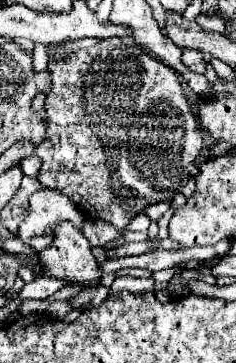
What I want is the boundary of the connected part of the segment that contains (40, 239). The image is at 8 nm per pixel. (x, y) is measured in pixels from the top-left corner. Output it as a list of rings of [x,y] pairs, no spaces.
[[[41,189],[29,197],[29,213],[19,225],[19,239],[33,251],[43,251],[51,247],[55,227],[61,221],[71,221],[81,229],[85,219],[85,213],[67,195]]]

